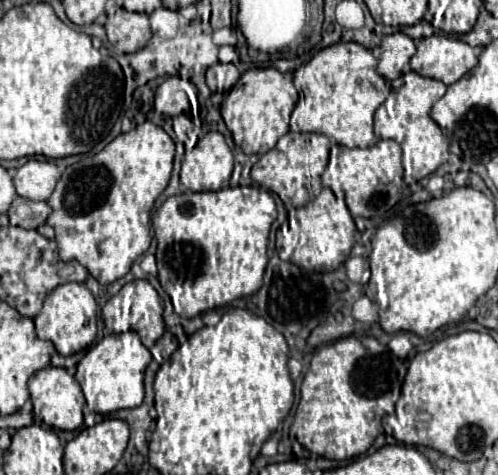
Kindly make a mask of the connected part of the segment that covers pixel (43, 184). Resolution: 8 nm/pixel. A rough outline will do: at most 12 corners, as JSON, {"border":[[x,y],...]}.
{"border":[[29,159],[13,181],[21,197],[45,201],[61,175],[55,163]]}

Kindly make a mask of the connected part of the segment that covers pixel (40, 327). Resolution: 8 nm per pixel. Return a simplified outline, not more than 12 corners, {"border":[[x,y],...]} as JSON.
{"border":[[63,283],[33,319],[37,337],[73,355],[97,337],[85,283]]}

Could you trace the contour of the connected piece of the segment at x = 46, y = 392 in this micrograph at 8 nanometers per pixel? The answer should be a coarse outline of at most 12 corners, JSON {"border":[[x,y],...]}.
{"border":[[45,367],[29,379],[35,417],[47,427],[83,425],[75,377]]}

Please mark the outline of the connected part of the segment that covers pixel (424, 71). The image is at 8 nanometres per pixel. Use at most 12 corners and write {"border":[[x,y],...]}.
{"border":[[446,35],[417,45],[411,69],[451,85],[477,65]]}

